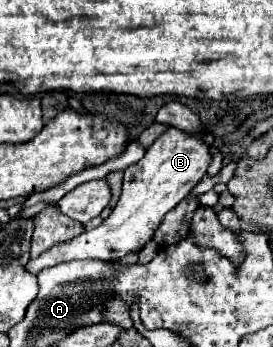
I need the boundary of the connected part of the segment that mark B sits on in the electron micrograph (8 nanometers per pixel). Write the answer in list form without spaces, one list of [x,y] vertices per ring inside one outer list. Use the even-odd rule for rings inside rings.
[[[169,127],[145,153],[145,157],[125,169],[123,191],[119,203],[99,227],[83,231],[77,239],[69,243],[57,243],[49,251],[41,253],[37,259],[27,263],[27,271],[37,275],[45,267],[59,265],[73,259],[123,259],[131,251],[139,251],[155,233],[165,213],[171,211],[181,199],[185,199],[191,189],[205,177],[211,165],[211,145],[197,135],[185,135],[177,127]]]

